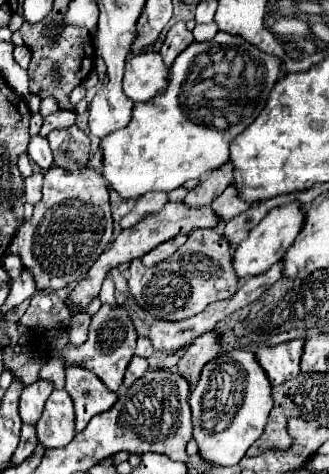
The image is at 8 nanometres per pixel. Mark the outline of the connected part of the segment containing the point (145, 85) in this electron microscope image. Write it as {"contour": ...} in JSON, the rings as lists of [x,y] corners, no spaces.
{"contour":[[[155,51],[139,53],[129,57],[125,65],[123,91],[131,97],[131,101],[149,101],[167,85],[169,69],[165,69],[161,55]]]}

